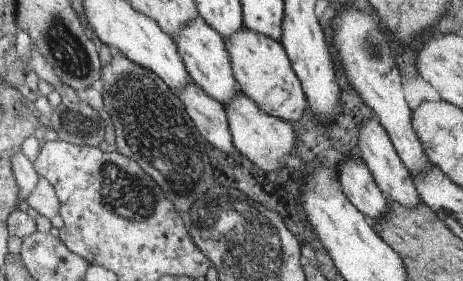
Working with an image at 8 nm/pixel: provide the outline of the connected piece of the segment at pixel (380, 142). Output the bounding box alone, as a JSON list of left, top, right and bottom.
[360,120,419,208]

